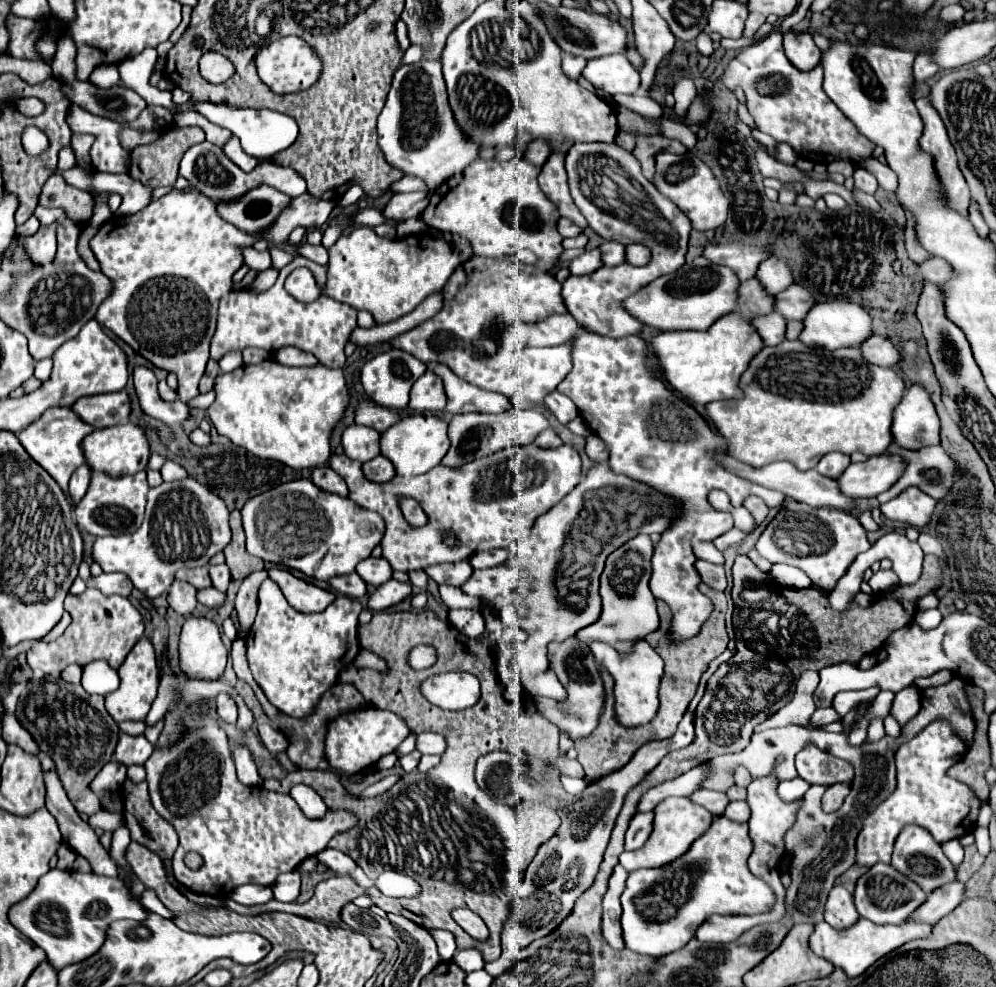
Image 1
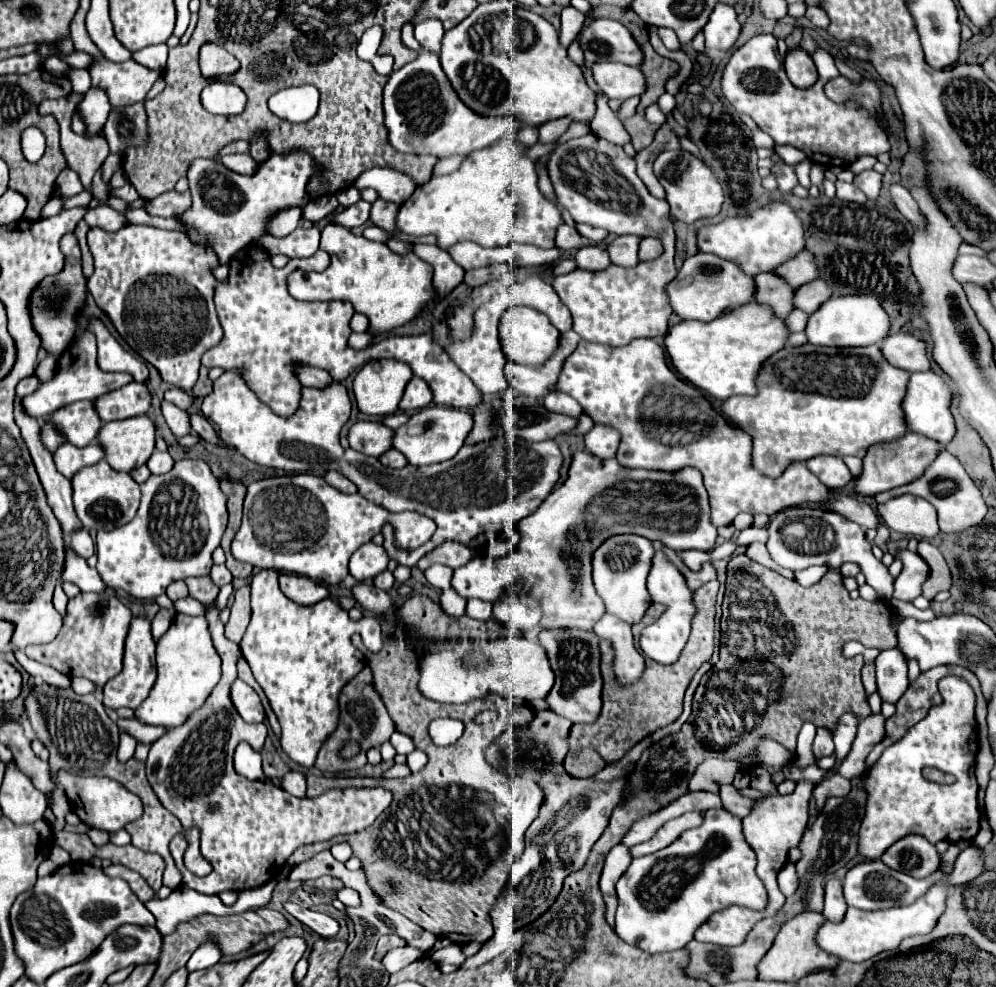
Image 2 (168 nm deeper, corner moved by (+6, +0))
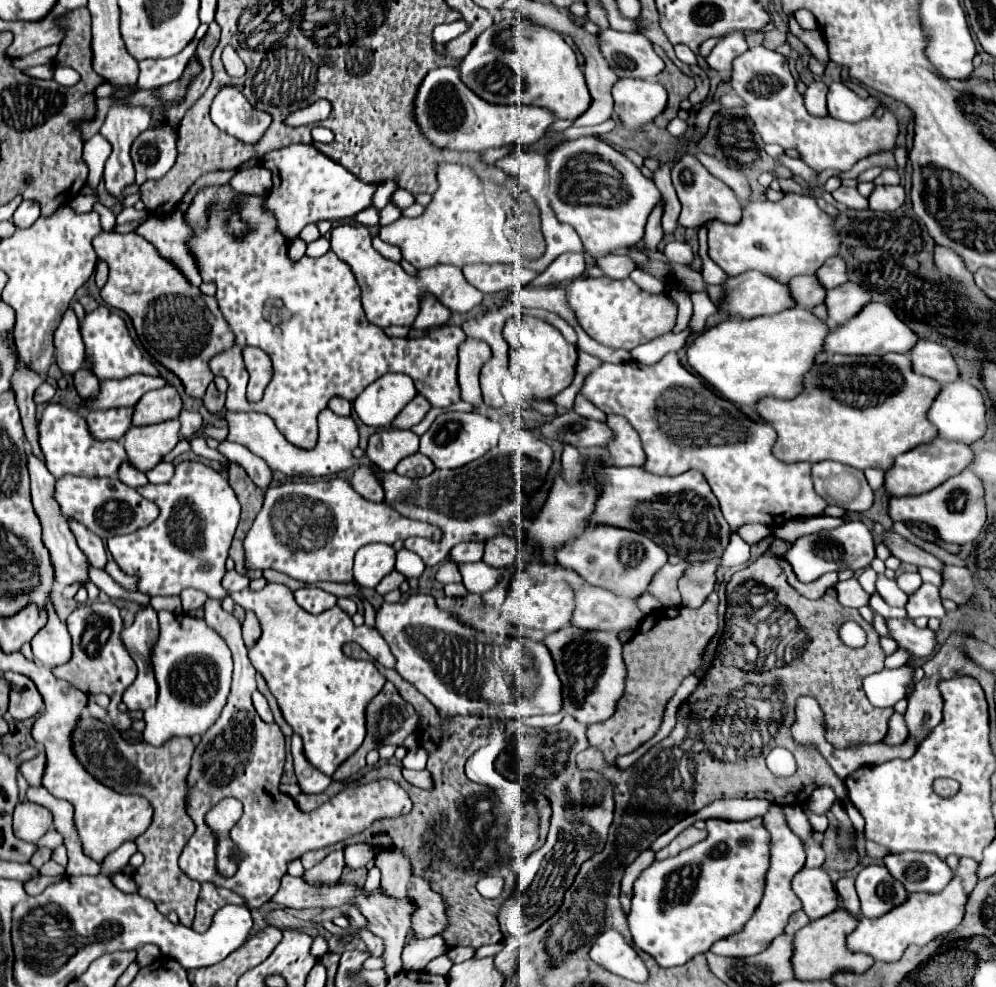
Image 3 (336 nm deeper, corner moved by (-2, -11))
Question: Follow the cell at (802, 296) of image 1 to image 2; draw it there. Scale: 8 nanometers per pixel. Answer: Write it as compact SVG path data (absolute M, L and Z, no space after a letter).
M814 279L808 285L802 285L796 289L796 299L792 299L792 303L794 303L794 309L800 309L810 315L830 297L832 297L832 291L826 285L826 281Z

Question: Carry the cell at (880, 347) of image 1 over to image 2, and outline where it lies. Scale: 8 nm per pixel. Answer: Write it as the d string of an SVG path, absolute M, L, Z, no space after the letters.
M906 333L888 335L880 343L880 351L890 365L896 365L898 369L904 369L910 373L928 371L928 367L930 367L930 359L926 355L926 345Z

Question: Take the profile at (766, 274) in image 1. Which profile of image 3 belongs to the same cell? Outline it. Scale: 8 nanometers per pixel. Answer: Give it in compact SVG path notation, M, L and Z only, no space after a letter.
M840 256L828 258L824 262L824 266L816 272L816 276L822 282L822 286L828 288L828 290L836 288L836 286L840 286L844 282L848 282L848 268L844 264L844 258L840 258Z

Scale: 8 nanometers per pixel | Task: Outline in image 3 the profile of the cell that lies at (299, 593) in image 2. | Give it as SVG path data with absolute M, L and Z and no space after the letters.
M304 586L304 588L296 590L294 596L296 596L298 606L304 608L306 612L310 612L310 614L320 614L320 612L324 612L324 610L328 610L336 604L334 594L328 594L322 588L316 588L316 586Z

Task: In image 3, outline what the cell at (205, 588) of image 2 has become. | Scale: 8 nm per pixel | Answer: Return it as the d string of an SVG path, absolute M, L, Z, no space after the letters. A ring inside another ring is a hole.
M208 598L204 604L204 620L214 628L228 644L234 656L234 676L228 704L222 710L222 716L216 724L202 736L202 742L196 746L192 756L192 770L188 776L188 814L196 824L194 836L188 840L182 856L180 868L198 882L212 882L224 886L240 896L244 896L250 908L266 904L280 888L280 878L286 874L286 864L294 858L300 858L308 850L318 850L340 840L346 840L352 834L360 834L374 820L384 816L400 816L412 810L408 794L392 780L374 780L360 784L356 788L344 788L340 794L330 798L320 808L304 814L298 810L296 802L280 792L280 776L284 774L286 750L284 734L278 724L266 724L252 706L252 692L256 690L256 670L248 658L248 648L242 640L242 630L238 620L224 612L220 600ZM222 798L238 798L244 804L242 818L230 830L230 838L242 850L242 862L238 872L232 878L222 876L216 870L216 846L218 838L208 830L204 816L208 808L218 804Z

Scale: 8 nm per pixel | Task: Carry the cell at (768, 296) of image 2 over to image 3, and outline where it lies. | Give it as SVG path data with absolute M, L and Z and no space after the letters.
M796 276L788 282L788 286L796 304L808 310L818 306L818 302L822 302L826 296L826 290L816 276Z

